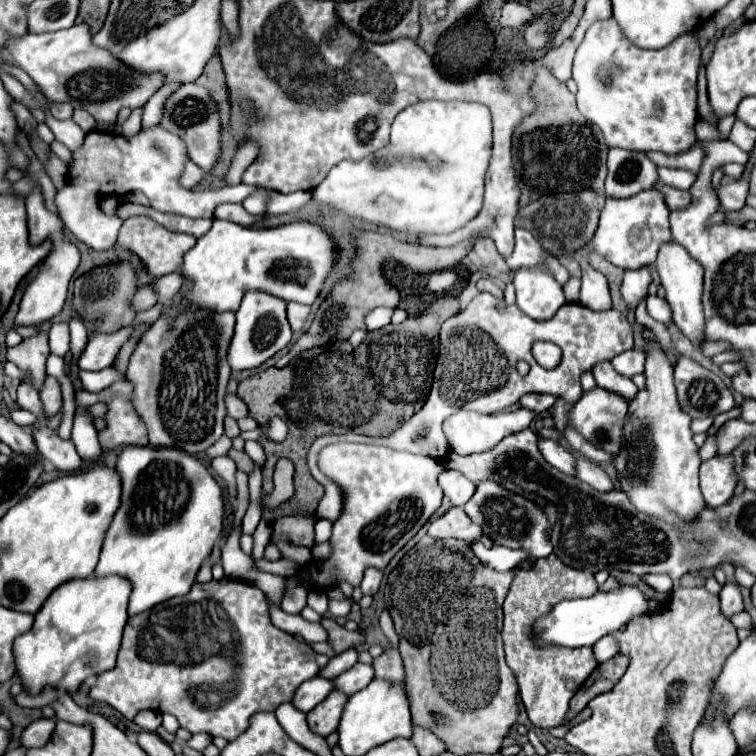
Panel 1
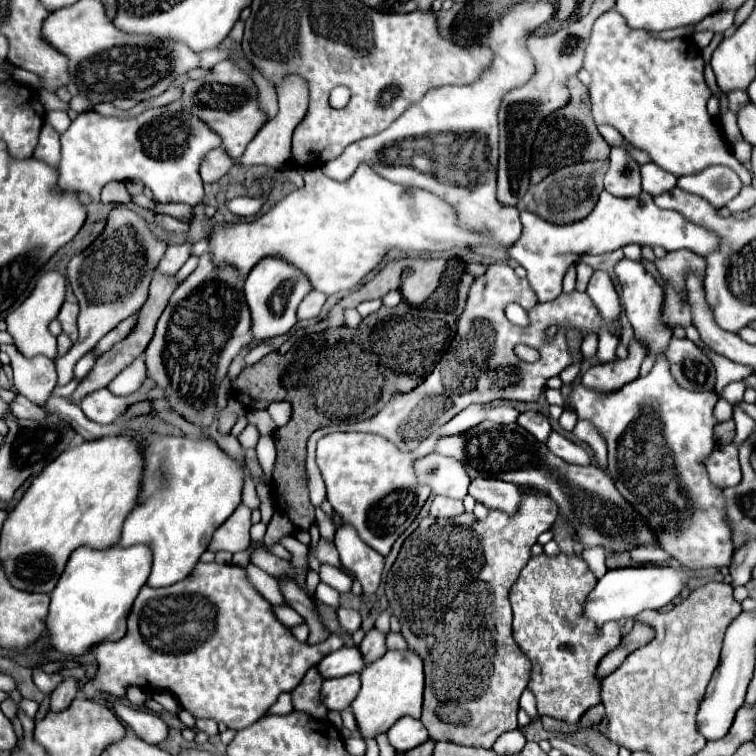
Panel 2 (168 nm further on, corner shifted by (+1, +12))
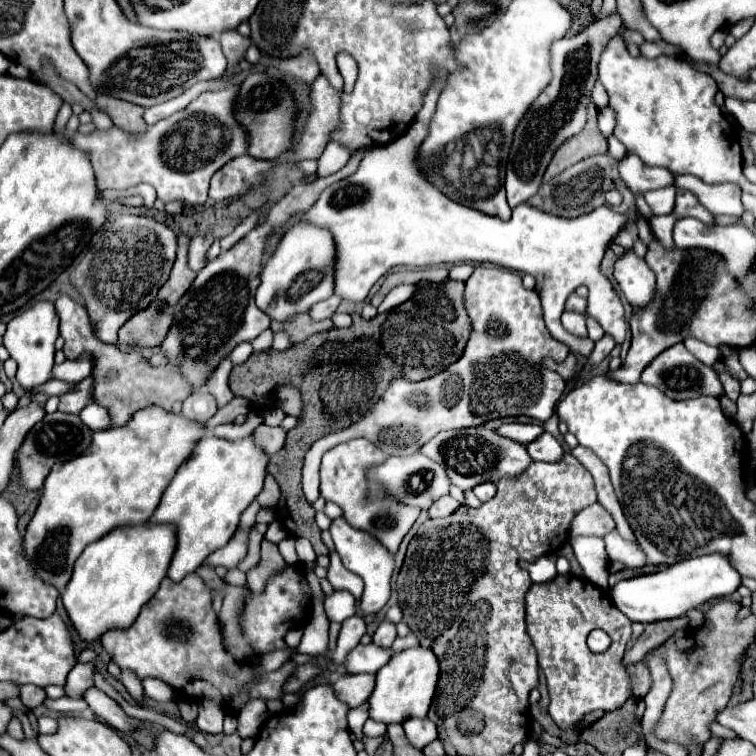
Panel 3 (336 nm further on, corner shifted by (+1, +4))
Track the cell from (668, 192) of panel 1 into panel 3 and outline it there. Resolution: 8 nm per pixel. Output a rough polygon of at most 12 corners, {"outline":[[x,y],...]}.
{"outline":[[627,152],[619,174],[635,194],[639,214],[653,212],[641,194],[671,186],[673,174]]}

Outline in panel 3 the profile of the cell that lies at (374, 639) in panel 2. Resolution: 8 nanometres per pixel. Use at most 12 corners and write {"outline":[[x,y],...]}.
{"outline":[[383,620],[373,634],[373,642],[391,648],[397,630],[395,624]]}

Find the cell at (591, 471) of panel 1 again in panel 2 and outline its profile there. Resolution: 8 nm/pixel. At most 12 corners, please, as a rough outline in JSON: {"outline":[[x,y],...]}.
{"outline":[[553,432],[545,444],[569,464],[589,466],[591,454],[583,446]]}

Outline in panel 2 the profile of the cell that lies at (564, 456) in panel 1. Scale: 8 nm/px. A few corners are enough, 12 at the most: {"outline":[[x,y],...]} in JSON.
{"outline":[[523,412],[517,424],[541,442],[553,432],[541,412]]}

